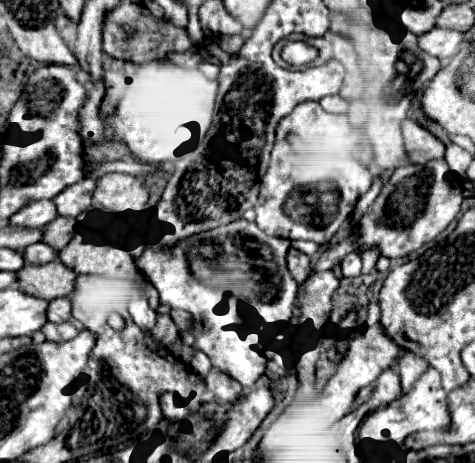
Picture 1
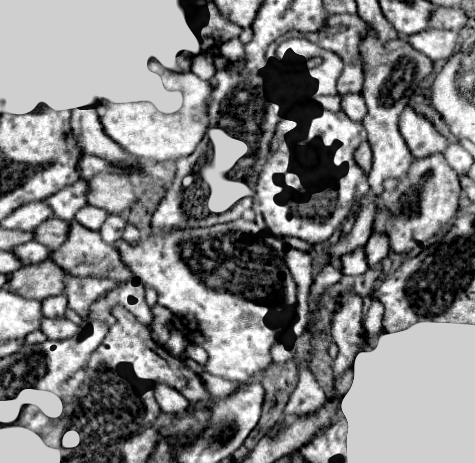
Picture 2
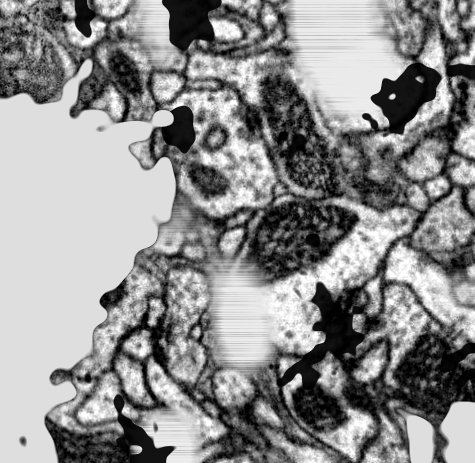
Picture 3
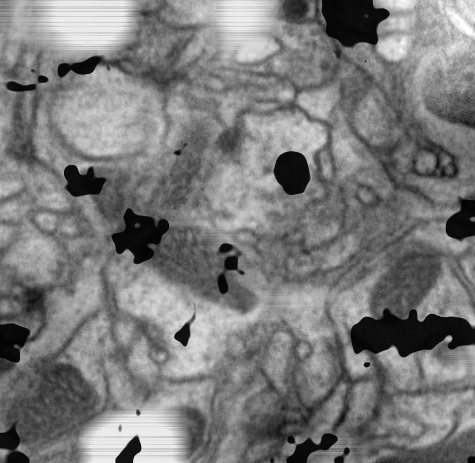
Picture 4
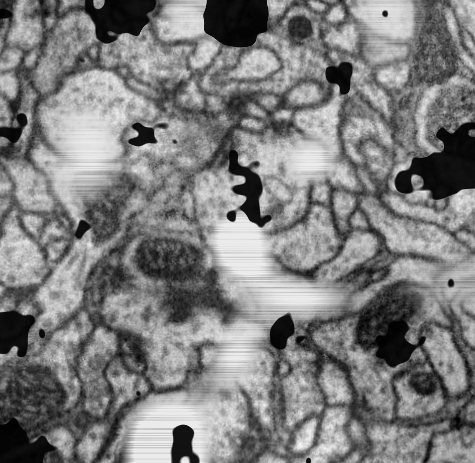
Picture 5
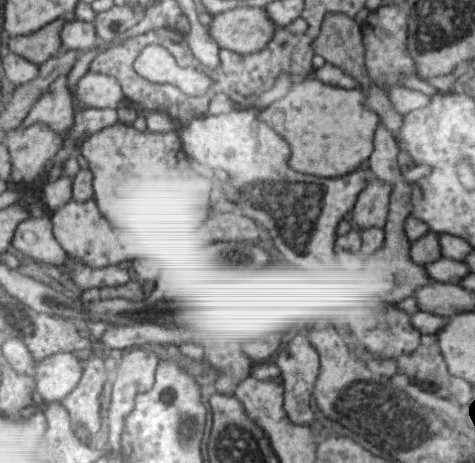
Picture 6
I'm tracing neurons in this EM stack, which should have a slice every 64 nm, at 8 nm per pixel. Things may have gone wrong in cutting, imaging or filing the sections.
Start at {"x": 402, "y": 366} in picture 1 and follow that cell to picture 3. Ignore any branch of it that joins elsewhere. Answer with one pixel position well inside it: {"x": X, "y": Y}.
{"x": 131, "y": 375}

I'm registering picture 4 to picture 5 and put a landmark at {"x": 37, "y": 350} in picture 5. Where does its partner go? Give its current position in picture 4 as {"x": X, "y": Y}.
{"x": 56, "y": 348}

